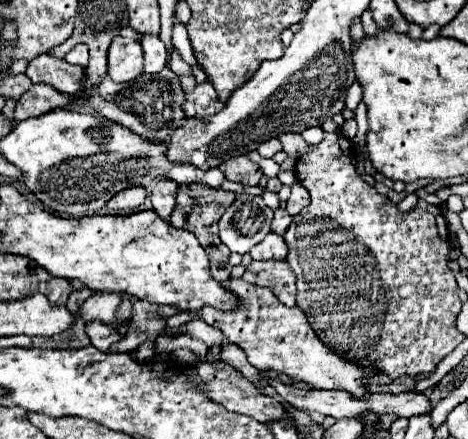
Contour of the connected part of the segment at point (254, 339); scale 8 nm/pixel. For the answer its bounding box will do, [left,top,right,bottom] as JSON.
[201,278,377,396]

